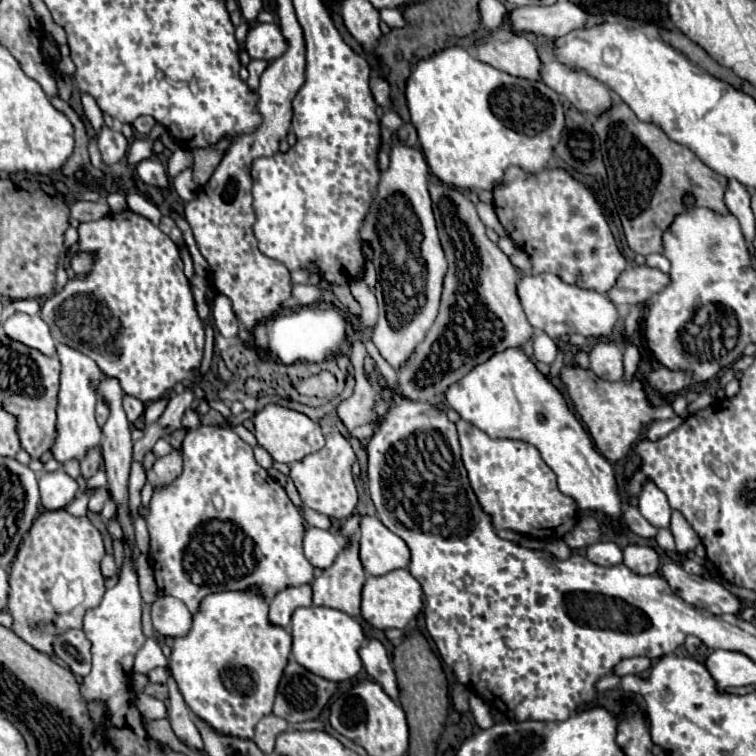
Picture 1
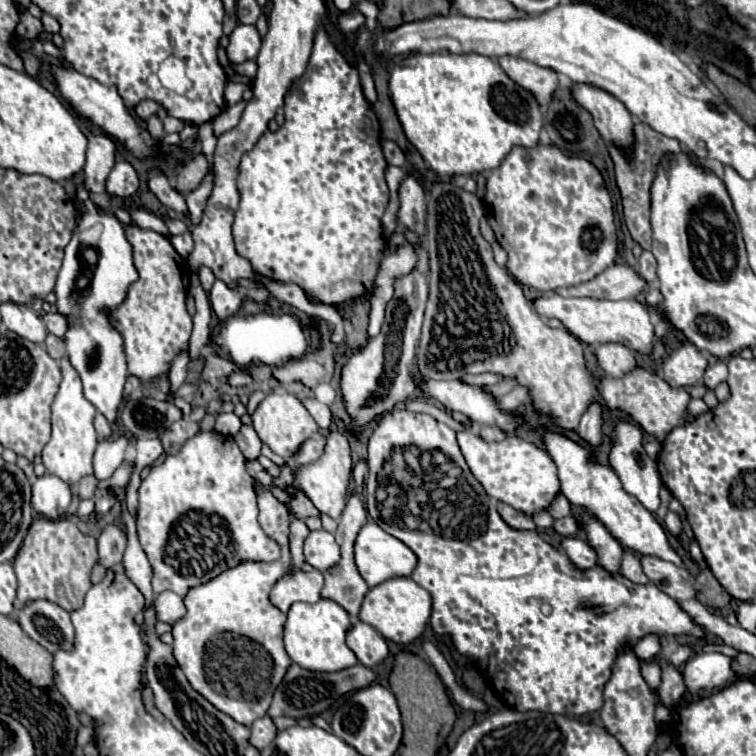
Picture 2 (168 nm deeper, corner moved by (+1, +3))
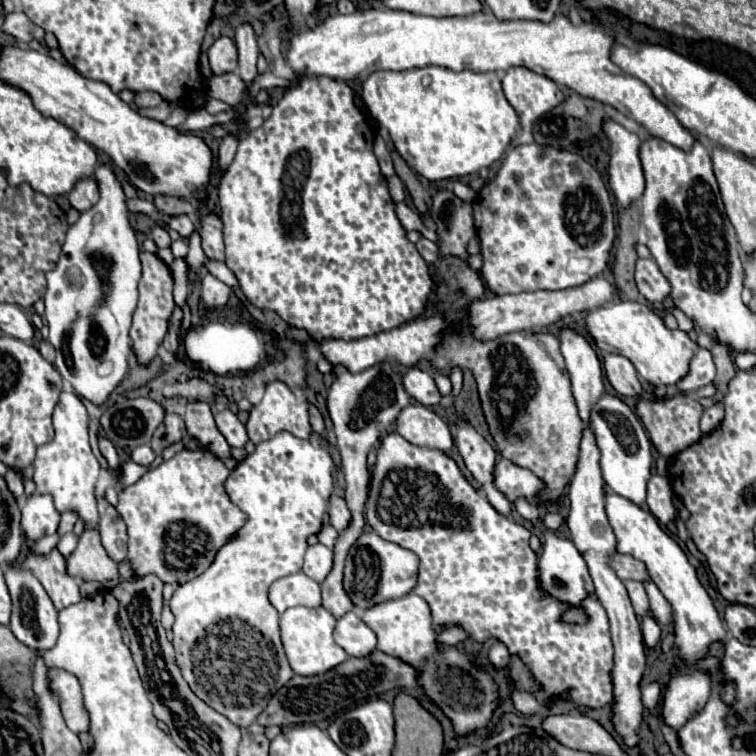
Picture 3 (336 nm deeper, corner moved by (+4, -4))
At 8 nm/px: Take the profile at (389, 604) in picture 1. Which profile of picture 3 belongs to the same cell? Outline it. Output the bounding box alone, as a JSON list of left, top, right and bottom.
[361,593,497,735]

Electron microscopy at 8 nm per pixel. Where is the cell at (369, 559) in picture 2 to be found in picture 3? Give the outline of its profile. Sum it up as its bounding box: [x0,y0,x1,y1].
[345,531,419,609]

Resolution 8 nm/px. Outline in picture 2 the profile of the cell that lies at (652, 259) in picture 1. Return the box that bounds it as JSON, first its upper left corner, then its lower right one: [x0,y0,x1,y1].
[638,250,658,284]

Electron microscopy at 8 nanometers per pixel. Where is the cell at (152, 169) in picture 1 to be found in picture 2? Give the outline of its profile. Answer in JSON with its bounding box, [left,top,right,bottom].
[148,170,188,216]

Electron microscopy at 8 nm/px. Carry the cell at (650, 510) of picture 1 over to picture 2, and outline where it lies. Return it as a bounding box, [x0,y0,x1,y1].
[608,418,662,512]

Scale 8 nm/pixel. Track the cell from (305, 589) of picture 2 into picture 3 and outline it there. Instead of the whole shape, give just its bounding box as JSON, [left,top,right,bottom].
[269,571,321,613]

